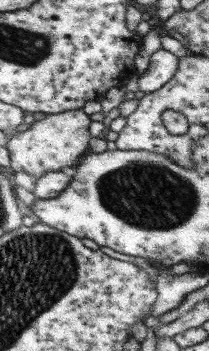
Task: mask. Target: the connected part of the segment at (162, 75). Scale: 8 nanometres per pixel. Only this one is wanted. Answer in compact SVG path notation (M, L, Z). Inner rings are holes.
M163 48L153 52L149 56L147 68L137 77L138 90L145 94L157 91L175 73L177 58Z

